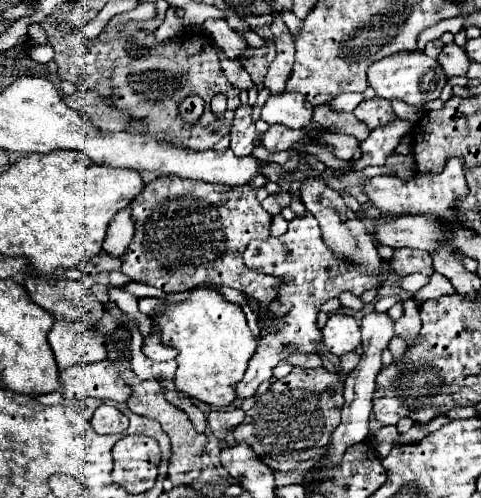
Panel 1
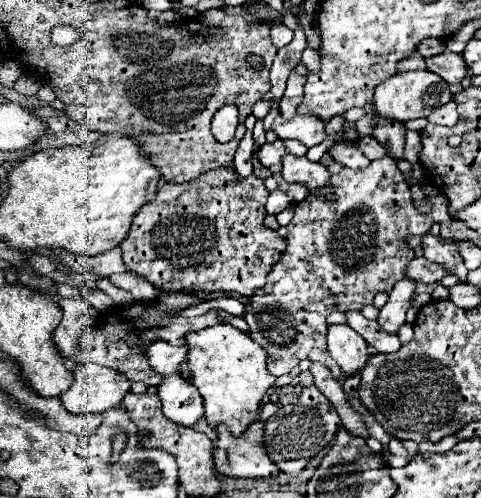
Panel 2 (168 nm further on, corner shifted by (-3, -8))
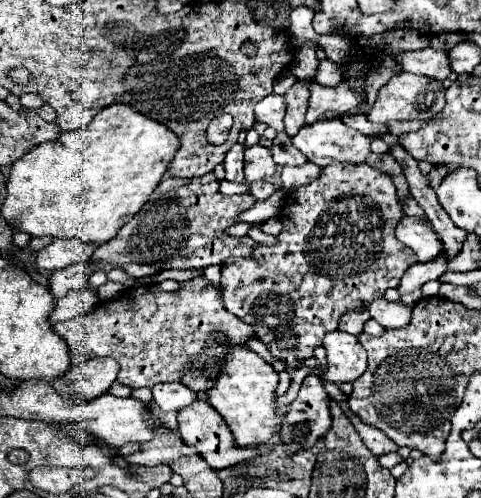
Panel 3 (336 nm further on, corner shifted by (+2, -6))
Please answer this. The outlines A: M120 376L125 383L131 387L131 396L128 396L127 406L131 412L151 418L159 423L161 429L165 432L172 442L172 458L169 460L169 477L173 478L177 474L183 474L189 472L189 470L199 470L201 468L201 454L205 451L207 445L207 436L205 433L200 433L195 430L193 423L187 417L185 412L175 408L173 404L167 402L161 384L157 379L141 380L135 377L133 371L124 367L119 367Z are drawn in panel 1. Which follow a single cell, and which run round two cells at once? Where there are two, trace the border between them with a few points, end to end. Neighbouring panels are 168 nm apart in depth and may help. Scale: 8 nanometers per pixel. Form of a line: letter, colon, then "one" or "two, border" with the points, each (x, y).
A: one

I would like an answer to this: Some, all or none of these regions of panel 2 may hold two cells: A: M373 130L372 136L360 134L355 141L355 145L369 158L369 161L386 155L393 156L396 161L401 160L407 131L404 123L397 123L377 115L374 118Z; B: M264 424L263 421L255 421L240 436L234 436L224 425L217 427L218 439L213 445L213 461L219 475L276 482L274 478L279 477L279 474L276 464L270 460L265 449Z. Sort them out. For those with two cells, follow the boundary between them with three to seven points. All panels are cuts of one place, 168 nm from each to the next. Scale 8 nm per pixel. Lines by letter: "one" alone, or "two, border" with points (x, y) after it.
A: two, border (373, 135), (381, 145), (389, 154)
B: one

